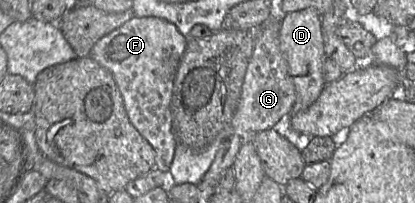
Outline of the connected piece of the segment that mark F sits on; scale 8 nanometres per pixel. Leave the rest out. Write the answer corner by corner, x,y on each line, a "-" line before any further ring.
134,16
99,39
88,56
113,75
131,124
154,149
155,167
162,172
169,171
177,147
172,133
170,103
174,79
188,39
167,20

